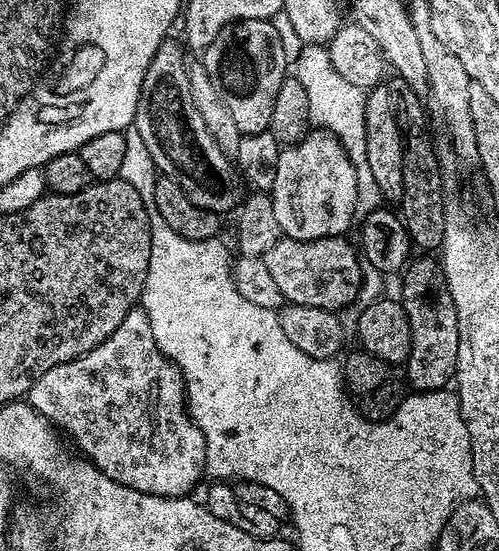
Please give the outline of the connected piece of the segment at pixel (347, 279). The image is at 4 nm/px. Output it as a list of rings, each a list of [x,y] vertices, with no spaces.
[[[283,235],[264,254],[268,271],[276,287],[280,287],[283,299],[292,305],[307,305],[331,311],[342,311],[345,305],[352,304],[354,300],[357,302],[362,291],[364,265],[359,250],[354,250],[346,240],[345,236],[341,236],[297,241]]]

